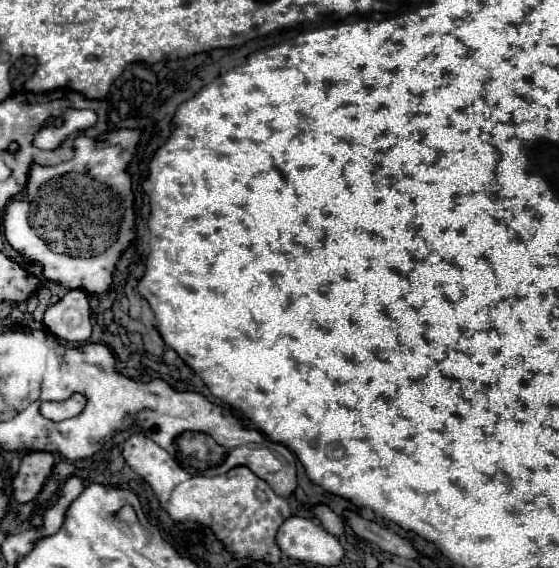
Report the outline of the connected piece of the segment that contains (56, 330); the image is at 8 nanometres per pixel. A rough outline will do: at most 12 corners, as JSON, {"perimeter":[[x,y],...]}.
{"perimeter":[[71,289],[43,315],[59,339],[91,337],[89,293]]}

